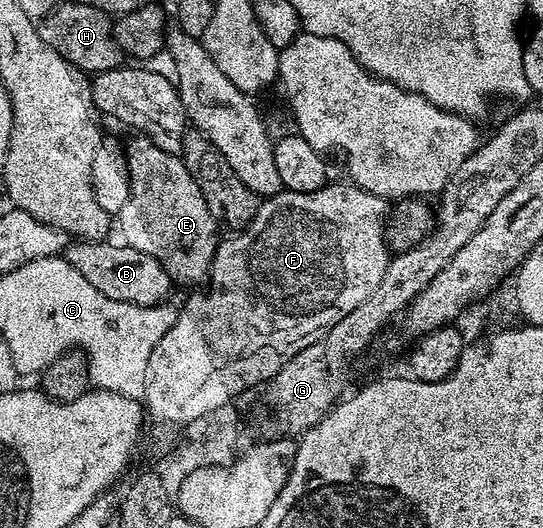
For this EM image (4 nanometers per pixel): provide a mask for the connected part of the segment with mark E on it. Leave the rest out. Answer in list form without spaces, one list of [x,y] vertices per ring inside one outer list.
[[[143,135],[133,136],[133,141],[130,140],[126,145],[128,155],[128,182],[130,183],[130,199],[126,199],[126,207],[122,207],[122,211],[118,214],[118,229],[120,225],[120,233],[123,244],[136,248],[140,252],[144,252],[148,256],[152,256],[165,268],[169,273],[173,282],[181,281],[184,285],[196,285],[200,280],[209,276],[212,260],[216,254],[218,244],[218,236],[216,237],[216,229],[218,230],[218,222],[214,219],[214,215],[210,215],[210,207],[206,207],[206,199],[202,199],[202,191],[198,191],[198,183],[194,183],[194,179],[190,175],[190,171],[186,171],[183,161],[174,153],[162,151],[161,147],[156,147],[148,137]]]

